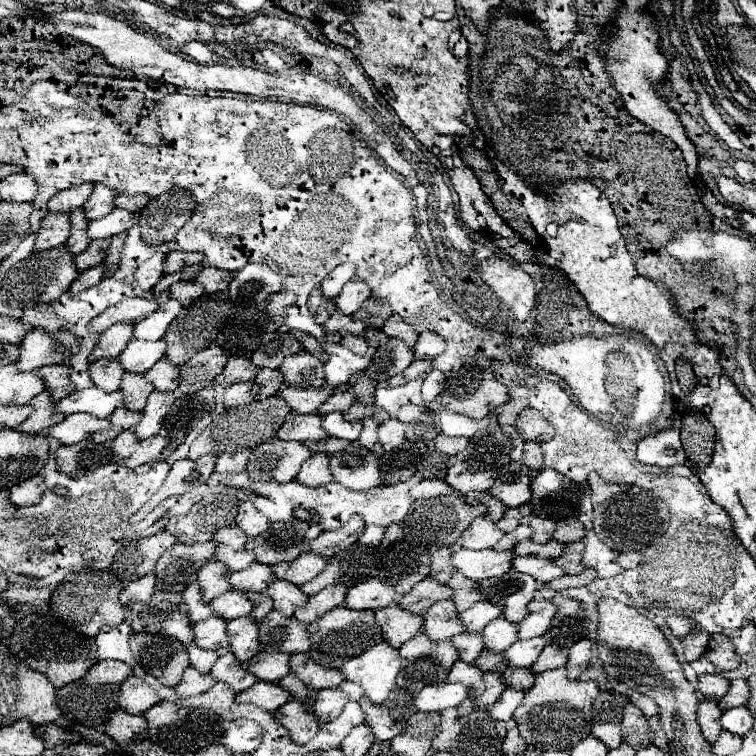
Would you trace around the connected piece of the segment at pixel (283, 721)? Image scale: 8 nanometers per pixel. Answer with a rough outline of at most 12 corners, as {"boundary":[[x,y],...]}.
{"boundary":[[289,701],[273,713],[291,741],[307,743],[319,731],[303,703]]}

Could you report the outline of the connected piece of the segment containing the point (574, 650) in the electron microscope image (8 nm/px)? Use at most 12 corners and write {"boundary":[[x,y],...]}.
{"boundary":[[579,641],[569,651],[567,677],[577,679],[589,667],[591,641]]}

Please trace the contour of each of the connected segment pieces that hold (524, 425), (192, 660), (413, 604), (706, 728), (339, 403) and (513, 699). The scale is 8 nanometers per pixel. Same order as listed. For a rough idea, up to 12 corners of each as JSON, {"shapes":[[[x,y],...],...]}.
{"shapes":[[[523,409],[515,427],[523,441],[545,443],[553,427],[535,409]],[[189,647],[189,665],[209,673],[219,657],[217,651]],[[423,579],[399,599],[399,607],[423,615],[451,589]],[[715,701],[697,707],[703,737],[713,745],[721,733],[721,709]],[[337,389],[317,407],[317,415],[345,413],[355,395],[351,389]],[[503,691],[489,715],[509,721],[521,705],[523,691]]]}

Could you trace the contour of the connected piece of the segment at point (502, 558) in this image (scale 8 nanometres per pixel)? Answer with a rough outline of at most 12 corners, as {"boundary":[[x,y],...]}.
{"boundary":[[455,549],[451,565],[473,581],[511,569],[513,551]]}

